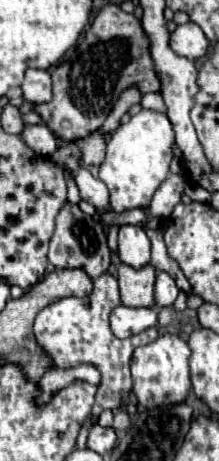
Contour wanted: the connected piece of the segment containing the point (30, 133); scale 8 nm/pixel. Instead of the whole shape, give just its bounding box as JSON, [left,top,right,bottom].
[22,126,56,156]

